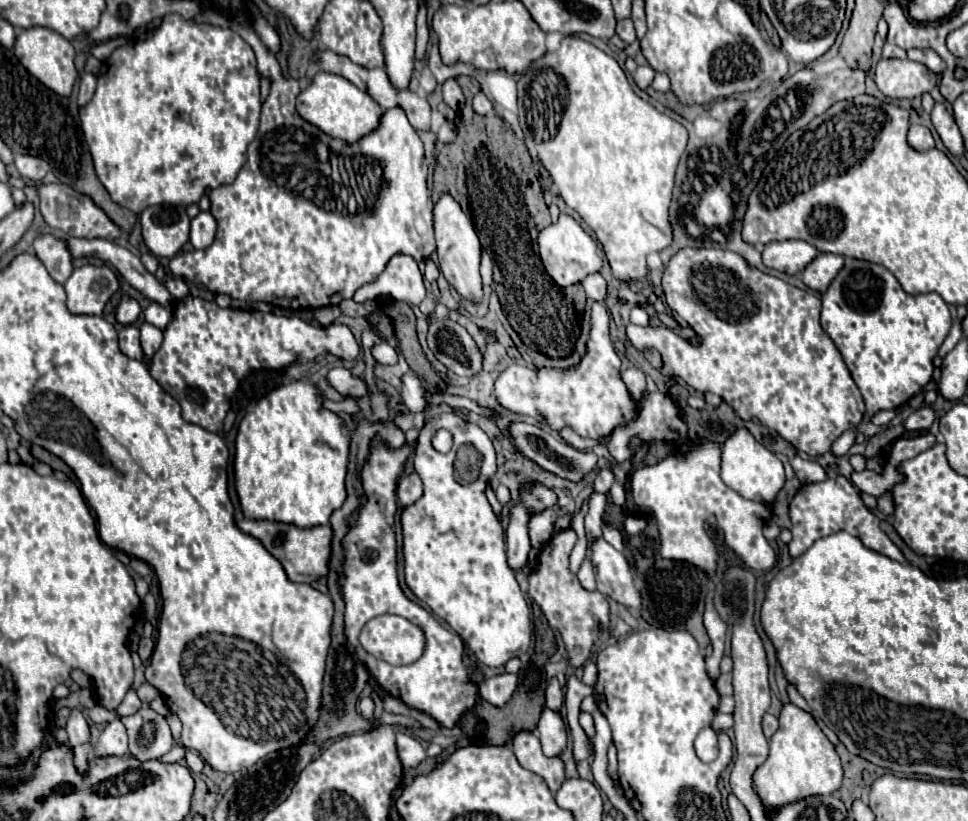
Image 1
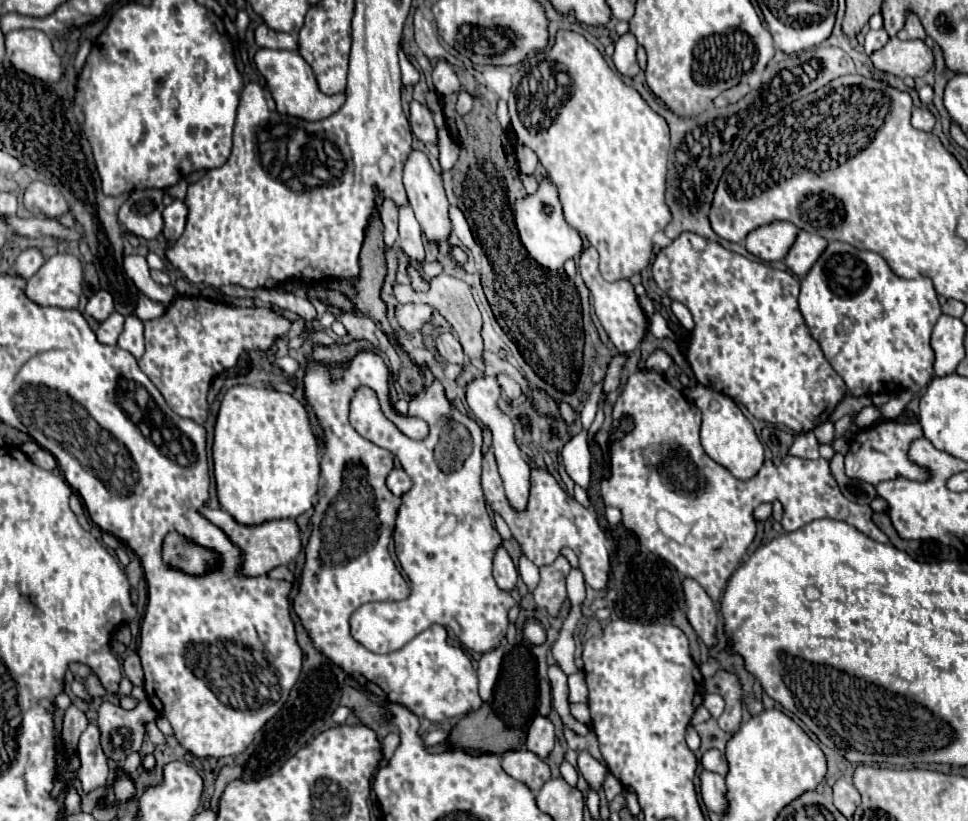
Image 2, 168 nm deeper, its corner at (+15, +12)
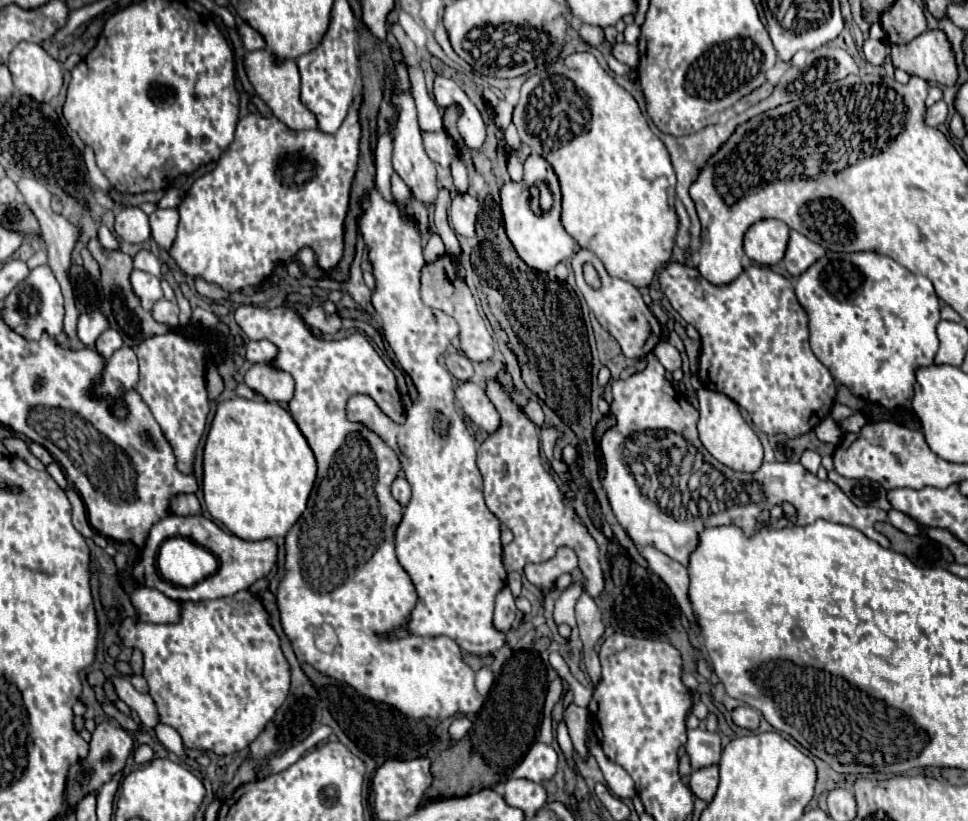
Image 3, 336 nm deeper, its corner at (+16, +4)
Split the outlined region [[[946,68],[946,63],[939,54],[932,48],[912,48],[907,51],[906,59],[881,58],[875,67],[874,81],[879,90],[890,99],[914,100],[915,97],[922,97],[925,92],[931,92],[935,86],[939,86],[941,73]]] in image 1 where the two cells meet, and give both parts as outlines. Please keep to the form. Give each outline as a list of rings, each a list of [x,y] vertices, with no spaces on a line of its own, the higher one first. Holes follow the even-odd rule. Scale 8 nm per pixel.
[[[912,48],[907,51],[909,60],[924,63],[936,75],[941,75],[946,68],[946,63],[932,48]]]
[[[881,58],[875,67],[874,81],[879,90],[890,99],[914,100],[939,86],[940,76],[924,63],[900,58]]]

